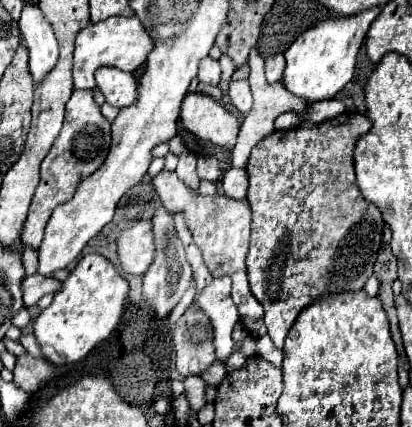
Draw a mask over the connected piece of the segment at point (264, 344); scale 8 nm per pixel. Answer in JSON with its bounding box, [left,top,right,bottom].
[256,335,284,367]

